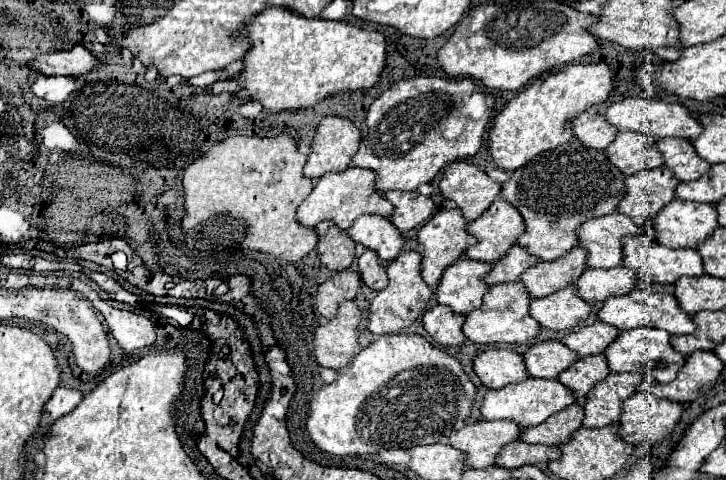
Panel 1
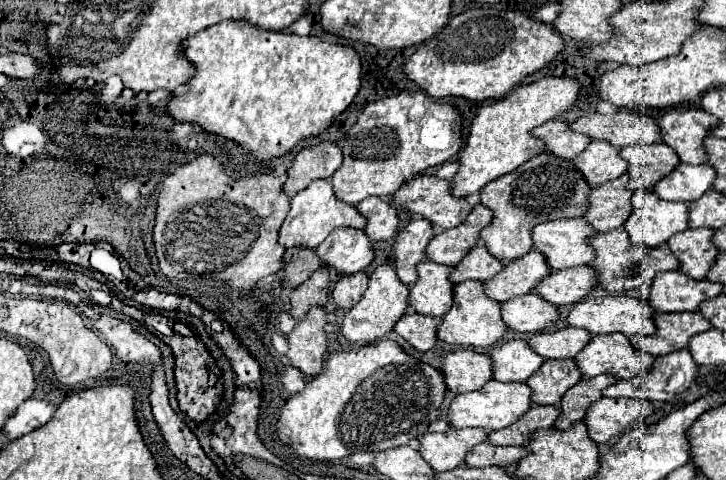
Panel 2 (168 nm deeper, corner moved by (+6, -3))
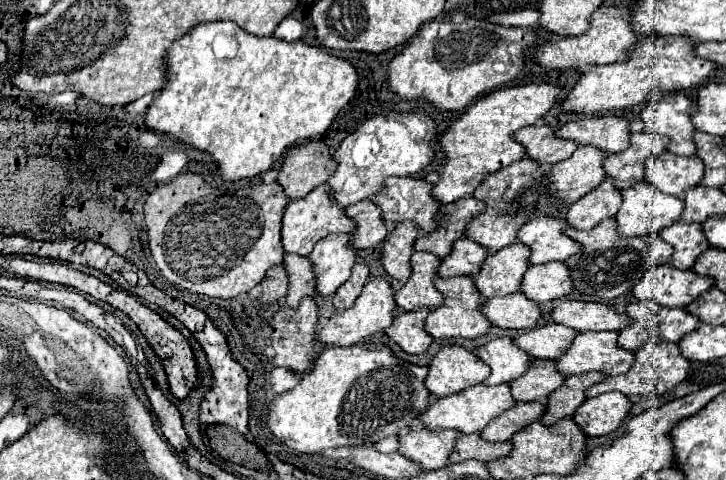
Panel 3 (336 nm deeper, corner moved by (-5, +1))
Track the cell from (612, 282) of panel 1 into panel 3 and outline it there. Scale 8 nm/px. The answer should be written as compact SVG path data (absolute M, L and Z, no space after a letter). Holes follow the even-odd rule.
M560 261L530 267L524 273L522 283L520 283L520 293L524 293L536 303L564 297L570 291L572 291L570 269Z

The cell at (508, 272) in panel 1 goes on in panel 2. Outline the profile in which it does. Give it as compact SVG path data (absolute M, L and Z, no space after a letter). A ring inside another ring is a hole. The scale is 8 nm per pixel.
M477 245L471 249L471 253L455 267L455 271L451 273L451 281L453 283L461 283L467 279L479 279L479 281L487 281L489 277L495 277L497 271L503 269L503 261L493 257L489 253L489 249L485 249L485 245Z

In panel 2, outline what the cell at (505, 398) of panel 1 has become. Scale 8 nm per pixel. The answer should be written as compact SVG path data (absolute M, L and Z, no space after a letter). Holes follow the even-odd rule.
M493 379L487 385L483 385L479 391L457 395L449 409L449 423L457 429L461 429L461 427L483 427L487 431L505 429L505 427L513 425L513 421L519 421L523 417L523 413L527 413L531 409L531 405L533 405L531 395L533 395L533 391L529 391L527 383L501 383L501 381Z

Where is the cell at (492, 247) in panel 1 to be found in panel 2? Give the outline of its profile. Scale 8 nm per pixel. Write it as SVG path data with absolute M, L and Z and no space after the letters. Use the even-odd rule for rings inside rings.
M481 203L475 205L471 215L461 225L439 231L431 239L427 247L427 257L443 265L457 265L465 259L465 255L469 255L469 249L479 243L481 229L485 229L489 221L493 221L493 211Z

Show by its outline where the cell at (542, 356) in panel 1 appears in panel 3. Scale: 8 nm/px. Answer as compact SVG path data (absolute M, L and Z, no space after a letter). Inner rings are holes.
M510 337L494 339L482 347L476 347L472 353L476 353L480 361L484 361L492 369L490 377L484 379L484 385L508 383L520 377L530 363L530 357L524 351L520 351Z

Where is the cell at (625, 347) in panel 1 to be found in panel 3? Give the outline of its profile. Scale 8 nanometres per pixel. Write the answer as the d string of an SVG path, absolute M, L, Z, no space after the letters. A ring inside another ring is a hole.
M588 331L576 335L572 347L556 359L558 371L566 377L586 371L600 371L610 377L626 373L634 361L634 353L620 349L616 339L616 331Z

